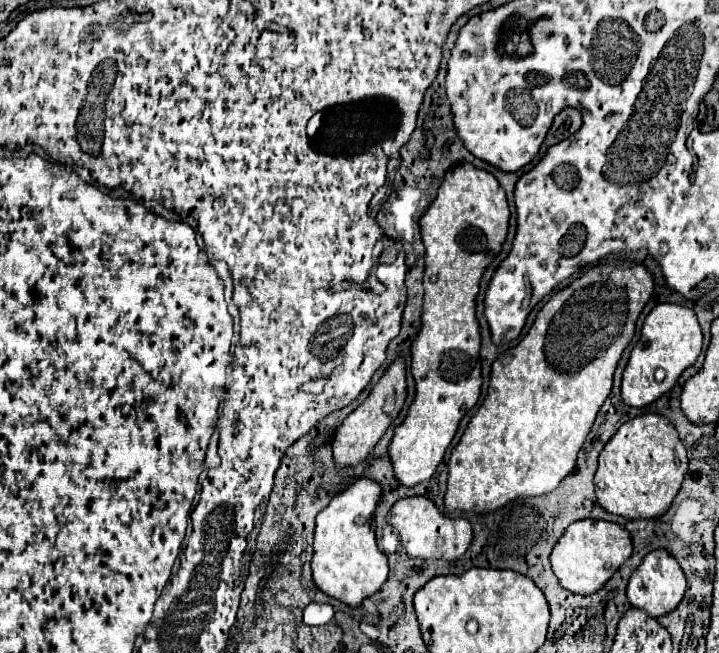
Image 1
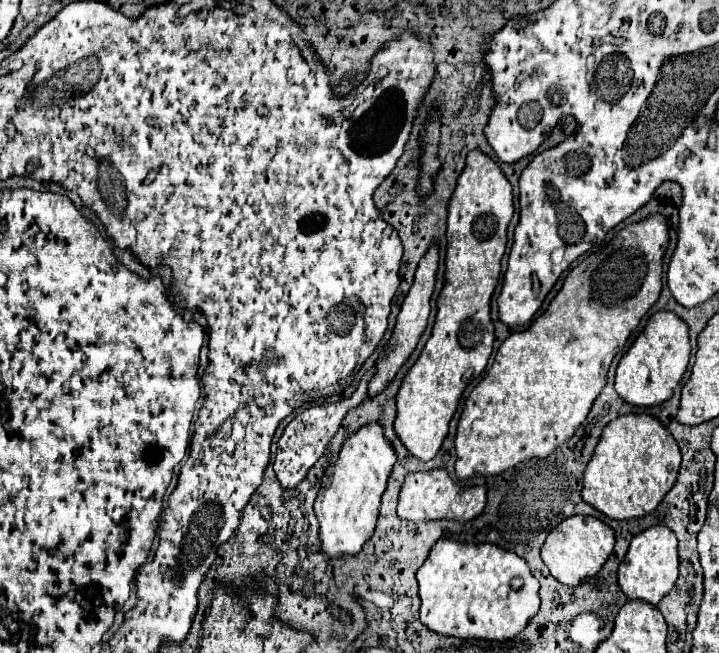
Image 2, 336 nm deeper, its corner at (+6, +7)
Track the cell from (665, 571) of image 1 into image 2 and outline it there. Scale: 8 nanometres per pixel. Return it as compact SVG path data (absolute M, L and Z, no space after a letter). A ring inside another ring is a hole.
M654 525L646 531L638 533L630 549L624 557L624 561L618 567L618 583L620 589L628 599L642 599L650 605L658 605L664 595L674 587L678 579L678 541L674 531L670 531L666 525Z

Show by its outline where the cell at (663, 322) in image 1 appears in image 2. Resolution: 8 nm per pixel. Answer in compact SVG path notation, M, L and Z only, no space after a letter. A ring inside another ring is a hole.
M670 311L654 313L646 329L636 337L632 347L624 353L616 367L616 393L630 405L662 405L674 393L674 387L680 383L682 375L688 369L690 359L690 339L688 325Z

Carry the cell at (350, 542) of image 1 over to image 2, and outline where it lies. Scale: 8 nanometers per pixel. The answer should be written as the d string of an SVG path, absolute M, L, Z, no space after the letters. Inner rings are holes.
M376 421L364 425L364 429L358 429L358 433L344 441L338 453L338 461L330 465L322 477L322 487L314 503L314 511L320 521L322 551L328 557L356 555L370 539L378 519L380 499L394 463L396 451L384 437L382 425Z

